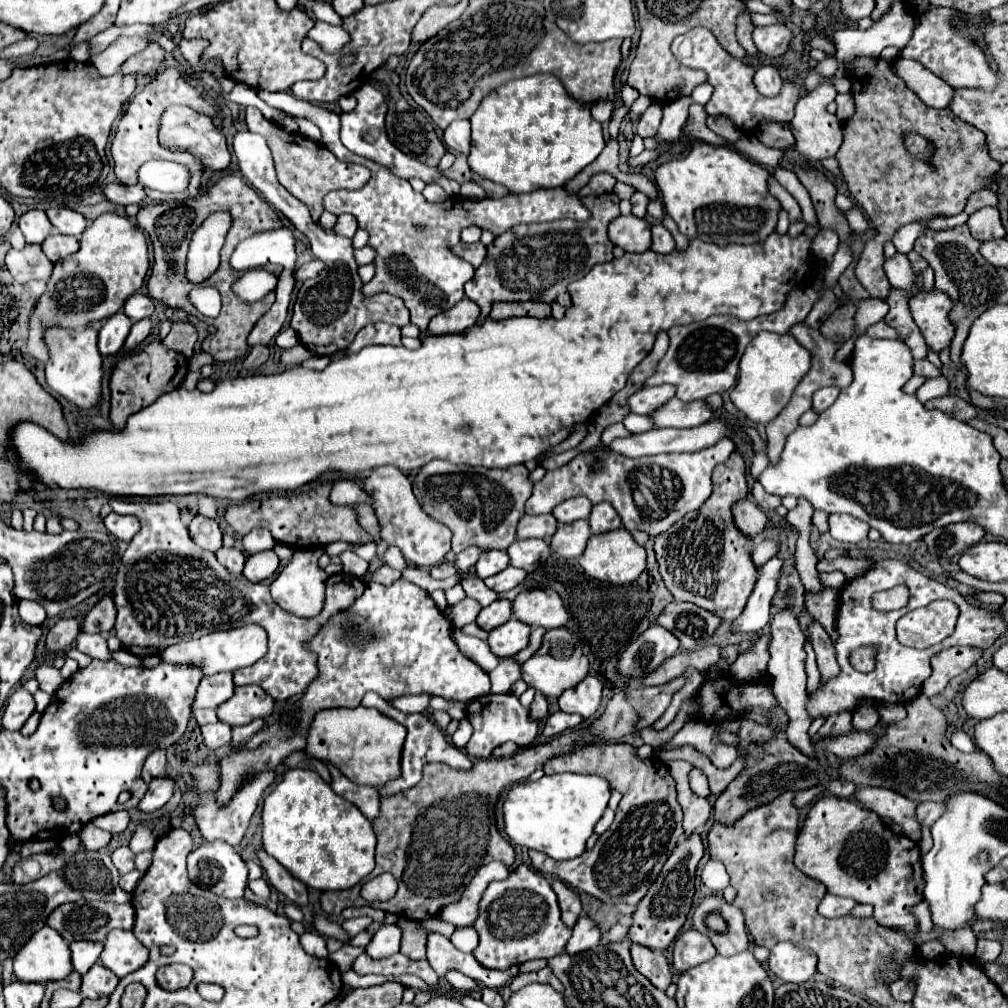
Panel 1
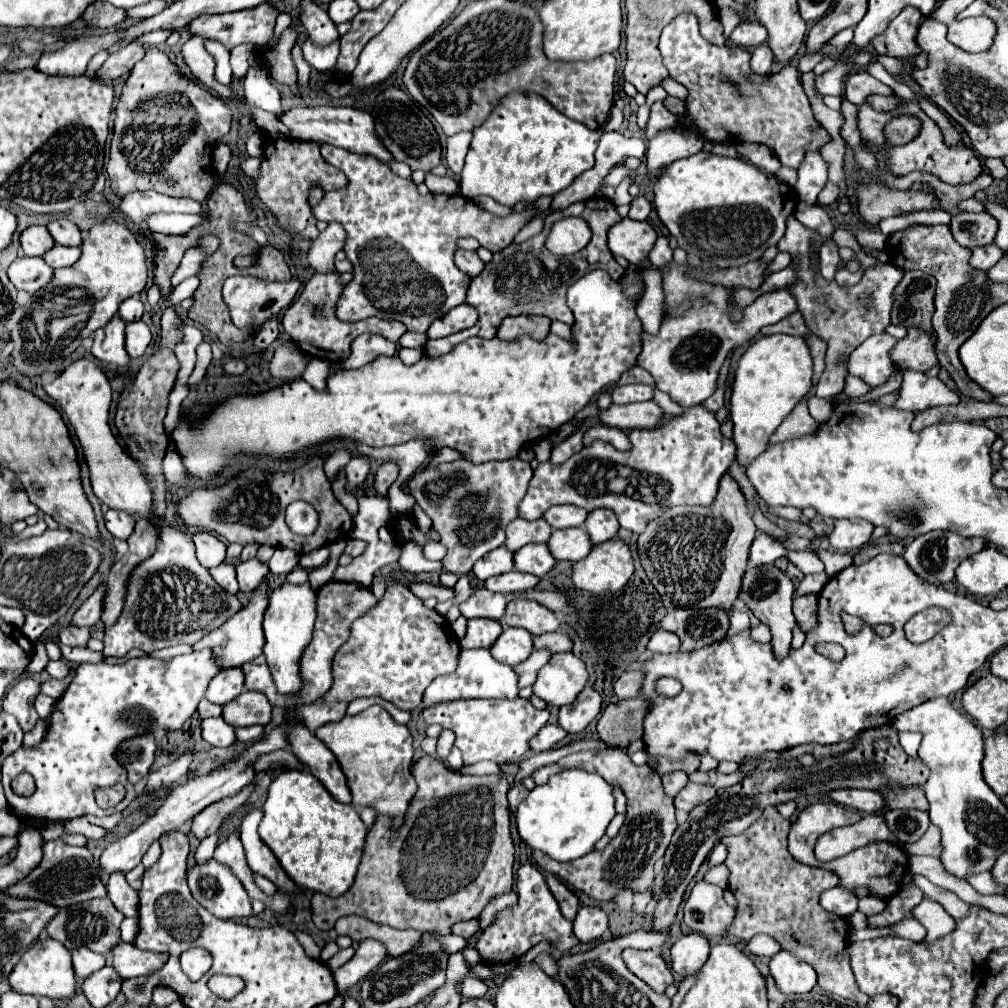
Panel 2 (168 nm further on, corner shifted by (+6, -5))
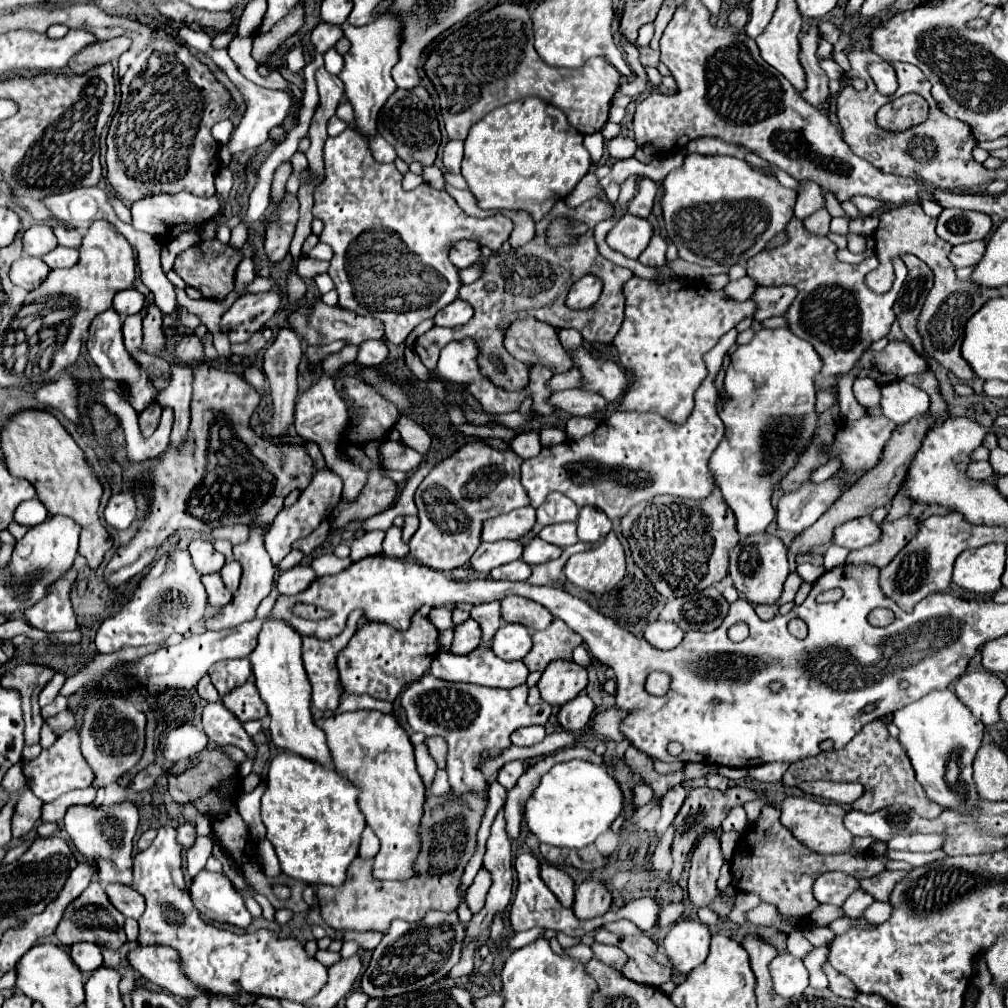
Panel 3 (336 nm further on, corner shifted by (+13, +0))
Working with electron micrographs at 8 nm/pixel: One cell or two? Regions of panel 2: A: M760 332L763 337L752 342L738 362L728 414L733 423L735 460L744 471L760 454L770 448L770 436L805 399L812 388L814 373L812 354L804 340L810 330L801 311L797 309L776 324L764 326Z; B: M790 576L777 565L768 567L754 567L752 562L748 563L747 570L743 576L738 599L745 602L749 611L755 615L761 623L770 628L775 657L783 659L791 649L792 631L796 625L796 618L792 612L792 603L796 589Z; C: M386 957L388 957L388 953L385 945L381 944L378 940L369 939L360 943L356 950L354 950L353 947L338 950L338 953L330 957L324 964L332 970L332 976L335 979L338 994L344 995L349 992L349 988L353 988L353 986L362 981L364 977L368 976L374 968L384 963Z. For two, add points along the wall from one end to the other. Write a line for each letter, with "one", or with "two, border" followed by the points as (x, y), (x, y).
A: two, border (763, 335), (780, 332), (801, 335), (803, 337)
B: one
C: two, border (355, 950), (345, 963), (332, 971)

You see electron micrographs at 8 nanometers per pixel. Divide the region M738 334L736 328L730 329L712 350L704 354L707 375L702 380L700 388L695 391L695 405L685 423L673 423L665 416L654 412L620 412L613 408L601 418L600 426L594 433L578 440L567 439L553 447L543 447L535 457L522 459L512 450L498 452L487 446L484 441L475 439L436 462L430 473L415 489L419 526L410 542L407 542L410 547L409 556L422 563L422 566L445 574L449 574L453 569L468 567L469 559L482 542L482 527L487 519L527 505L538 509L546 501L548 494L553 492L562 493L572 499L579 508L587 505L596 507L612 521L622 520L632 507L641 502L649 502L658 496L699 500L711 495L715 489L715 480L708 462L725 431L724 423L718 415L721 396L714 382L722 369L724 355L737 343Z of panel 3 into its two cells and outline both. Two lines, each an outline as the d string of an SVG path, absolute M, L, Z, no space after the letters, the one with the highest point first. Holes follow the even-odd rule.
M736 328L730 329L712 350L704 354L707 375L702 380L700 388L695 391L695 405L685 423L673 423L665 416L654 412L620 412L613 408L601 418L600 426L594 433L578 440L567 439L553 447L543 447L538 455L525 459L521 465L520 484L523 490L526 490L528 505L538 509L546 501L548 494L558 492L572 499L579 508L591 505L612 521L620 521L638 503L649 502L658 496L699 500L711 495L715 489L715 480L708 462L725 431L724 423L718 415L721 396L714 382L722 369L724 355L737 343L738 334Z
M475 439L436 462L430 473L415 489L419 526L410 542L407 542L410 547L409 556L422 563L422 566L445 574L449 574L453 569L468 567L469 559L482 542L482 527L485 521L528 505L526 490L523 490L520 484L521 465L524 460L512 450L498 452L487 446L484 441Z

